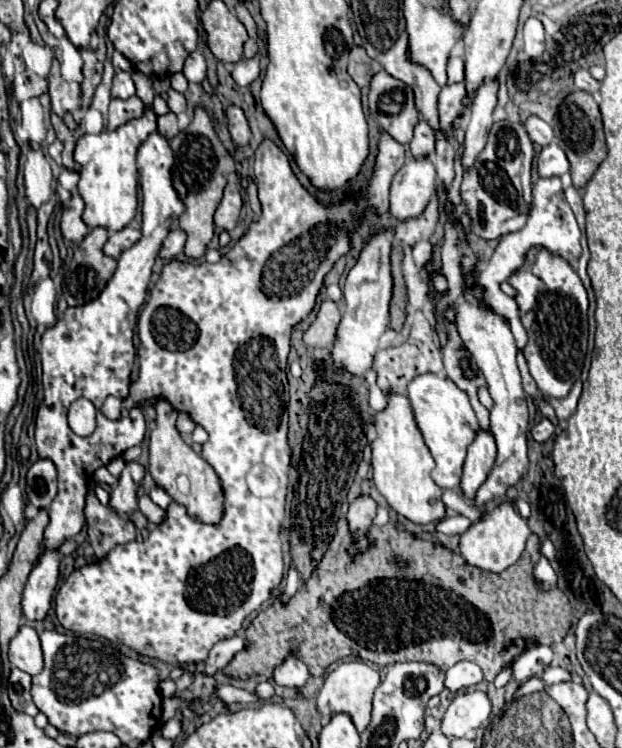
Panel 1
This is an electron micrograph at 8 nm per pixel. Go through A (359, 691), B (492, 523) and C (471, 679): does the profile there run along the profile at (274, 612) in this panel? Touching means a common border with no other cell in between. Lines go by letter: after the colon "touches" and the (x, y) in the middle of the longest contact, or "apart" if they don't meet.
A: touches (357, 659)
B: touches (491, 571)
C: touches (470, 661)

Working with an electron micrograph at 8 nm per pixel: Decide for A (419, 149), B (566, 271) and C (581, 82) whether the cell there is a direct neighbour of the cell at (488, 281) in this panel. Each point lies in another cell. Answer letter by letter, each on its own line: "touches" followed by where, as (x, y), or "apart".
A: apart
B: touches (545, 250)
C: apart

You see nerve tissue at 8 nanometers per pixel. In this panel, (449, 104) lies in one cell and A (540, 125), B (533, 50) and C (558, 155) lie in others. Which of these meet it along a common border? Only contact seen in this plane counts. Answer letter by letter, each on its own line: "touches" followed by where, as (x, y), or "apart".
A: apart
B: apart
C: apart

